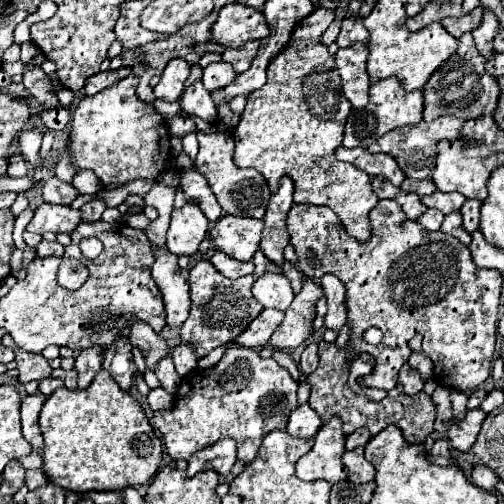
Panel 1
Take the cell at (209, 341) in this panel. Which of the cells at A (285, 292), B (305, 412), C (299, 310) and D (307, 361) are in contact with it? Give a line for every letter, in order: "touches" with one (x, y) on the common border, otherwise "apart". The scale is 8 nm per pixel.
A: touches (252, 294)
B: apart
C: apart
D: apart

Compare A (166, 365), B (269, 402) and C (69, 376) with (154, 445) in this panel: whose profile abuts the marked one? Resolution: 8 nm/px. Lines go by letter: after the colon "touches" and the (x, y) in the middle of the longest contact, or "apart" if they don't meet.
A: apart
B: touches (161, 440)
C: touches (68, 389)

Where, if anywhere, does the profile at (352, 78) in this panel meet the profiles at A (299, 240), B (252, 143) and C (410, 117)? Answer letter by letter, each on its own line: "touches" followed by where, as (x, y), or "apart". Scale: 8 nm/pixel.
A: apart
B: touches (341, 83)
C: touches (367, 101)

